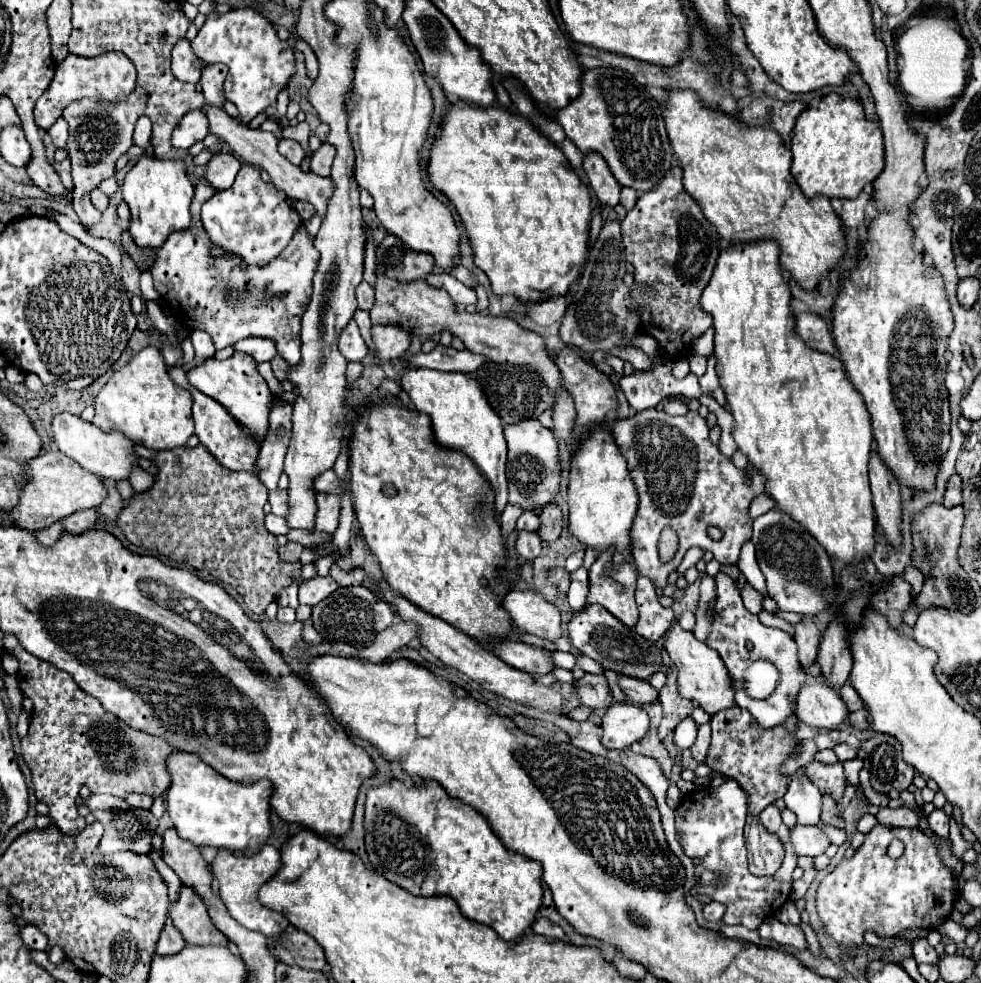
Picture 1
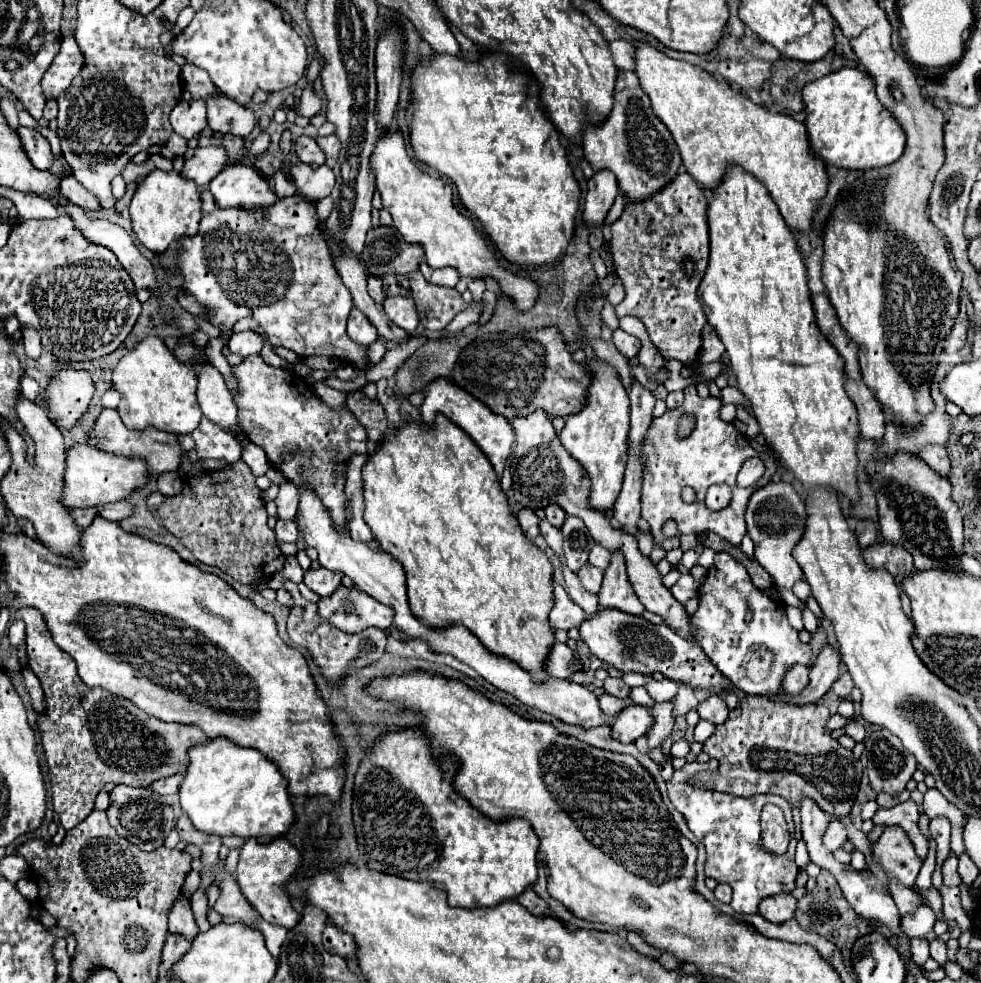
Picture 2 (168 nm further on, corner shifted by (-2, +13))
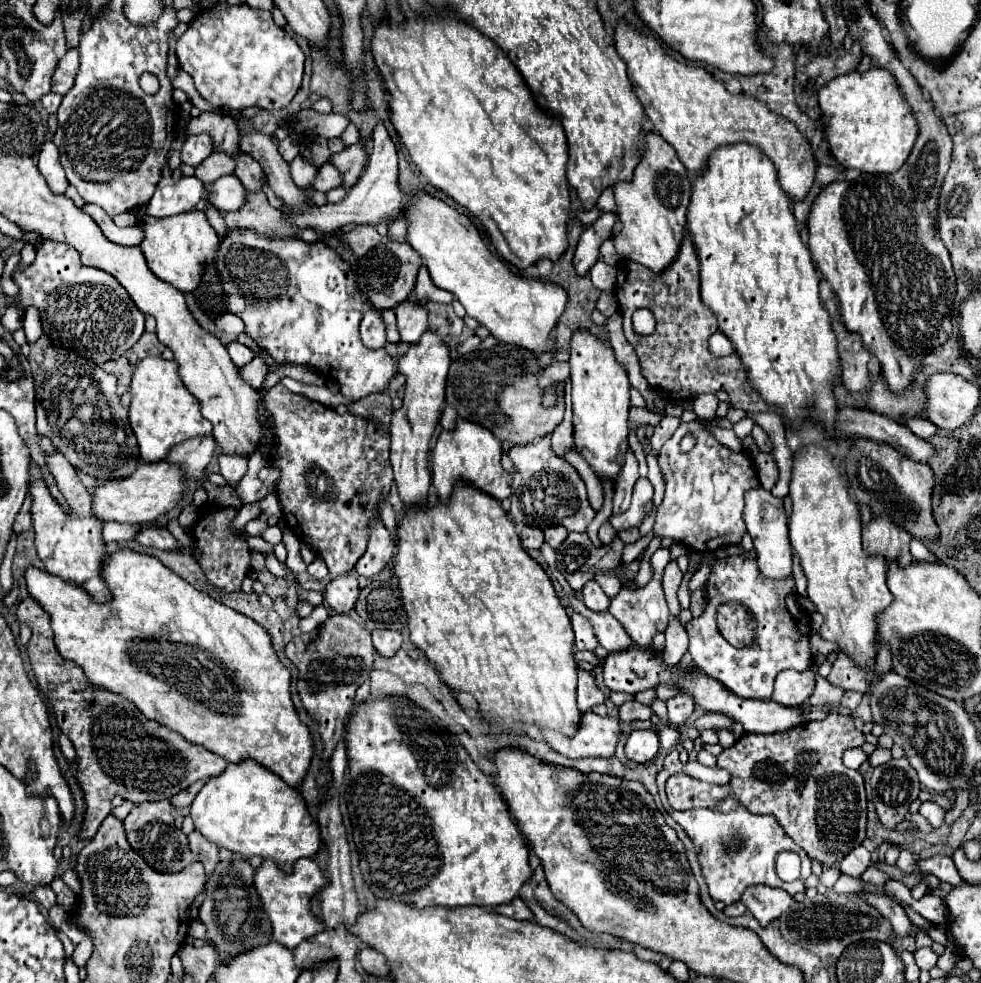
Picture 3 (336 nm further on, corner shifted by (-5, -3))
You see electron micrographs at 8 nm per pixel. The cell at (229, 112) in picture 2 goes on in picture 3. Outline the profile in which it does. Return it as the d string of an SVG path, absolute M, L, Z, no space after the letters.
M237 152L233 154L235 158L235 174L241 180L241 184L245 186L247 192L255 192L261 190L261 164L257 164L257 160L253 160L251 156L245 156L245 152Z

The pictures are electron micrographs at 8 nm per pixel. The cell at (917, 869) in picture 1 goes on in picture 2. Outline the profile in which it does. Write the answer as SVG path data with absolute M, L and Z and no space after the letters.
M888 826L884 830L884 834L880 836L880 840L876 844L872 844L872 846L874 846L874 858L882 864L884 872L892 872L900 880L900 884L906 886L906 888L910 888L916 882L916 876L918 876L918 870L922 866L922 860L916 856L912 842L908 840L906 832L900 826Z

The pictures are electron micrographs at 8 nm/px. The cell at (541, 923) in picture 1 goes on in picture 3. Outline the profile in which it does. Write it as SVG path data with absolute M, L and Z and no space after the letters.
M515 898L515 900L509 904L509 918L533 920L533 912L529 910L529 906L527 906L521 898Z

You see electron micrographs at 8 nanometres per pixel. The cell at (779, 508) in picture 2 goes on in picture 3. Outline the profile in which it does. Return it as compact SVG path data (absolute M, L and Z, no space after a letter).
M753 488L745 494L745 510L743 510L743 520L747 526L747 532L753 538L755 552L757 552L757 564L763 576L771 580L787 580L791 578L791 568L793 568L793 554L791 554L791 544L789 544L789 532L787 532L787 514L783 508L783 500L775 498L771 492L765 488Z

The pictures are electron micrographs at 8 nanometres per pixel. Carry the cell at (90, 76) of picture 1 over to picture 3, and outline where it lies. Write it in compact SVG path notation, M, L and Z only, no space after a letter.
M71 48L55 68L55 74L51 78L51 90L65 96L69 92L69 88L73 88L73 80L77 76L77 66L79 66L79 52L77 52L77 48Z

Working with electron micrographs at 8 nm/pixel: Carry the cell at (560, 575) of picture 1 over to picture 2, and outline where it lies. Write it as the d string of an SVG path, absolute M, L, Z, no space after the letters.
M574 516L566 518L562 526L562 534L564 534L566 564L572 572L578 572L588 562L588 554L594 540L590 540L590 534L586 532L584 524L580 524L580 520Z

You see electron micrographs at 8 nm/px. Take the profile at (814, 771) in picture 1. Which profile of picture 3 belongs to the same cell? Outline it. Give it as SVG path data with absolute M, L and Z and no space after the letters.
M829 714L825 720L781 734L743 734L717 756L717 766L731 774L729 784L713 786L687 774L677 774L667 780L667 796L675 810L713 808L725 796L733 796L753 814L773 814L809 858L829 868L865 838L867 802L863 778L859 770L849 770L841 762L847 748L863 742L863 734L855 728L853 718L843 714Z

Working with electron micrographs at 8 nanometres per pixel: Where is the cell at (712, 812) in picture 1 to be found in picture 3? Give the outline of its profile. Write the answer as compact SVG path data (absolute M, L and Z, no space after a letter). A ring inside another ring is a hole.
M671 750L667 754L667 758L663 760L661 772L657 774L657 786L659 786L663 806L673 816L673 820L679 822L679 826L687 832L687 836L693 840L695 850L697 850L697 858L703 866L703 876L709 884L709 894L715 902L723 902L723 904L739 902L745 888L751 888L751 886L757 886L757 884L767 884L767 886L773 886L773 888L781 888L781 890L789 892L791 896L795 896L799 892L805 892L803 882L811 874L811 860L809 860L809 856L805 856L805 850L801 850L797 844L793 844L793 840L785 834L781 824L777 824L777 820L773 820L773 816L755 816L755 814L747 812L733 798L727 798L725 802L721 802L713 810L709 810L709 808L673 810L669 806L669 800L667 800L667 794L665 794L665 782L667 782L669 776L673 776L677 772L685 772L685 774L701 780L701 782L711 782L711 784L727 784L729 782L729 772L721 770L717 766L713 766L713 768L703 766L701 762L681 764L679 756L677 756L677 750ZM783 850L797 852L799 858L801 858L801 876L793 884L783 882L775 872L775 858Z

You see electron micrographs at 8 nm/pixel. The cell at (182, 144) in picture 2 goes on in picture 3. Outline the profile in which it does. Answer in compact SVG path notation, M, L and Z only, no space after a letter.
M214 151L195 168L195 176L207 185L225 174L232 174L235 170L235 164L231 156Z

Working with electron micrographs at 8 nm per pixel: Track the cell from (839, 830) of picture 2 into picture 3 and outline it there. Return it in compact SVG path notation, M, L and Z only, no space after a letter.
M857 846L853 848L853 852L849 852L849 856L845 856L845 860L841 860L839 868L843 874L859 878L869 868L869 864L871 864L869 850L865 850L863 846Z

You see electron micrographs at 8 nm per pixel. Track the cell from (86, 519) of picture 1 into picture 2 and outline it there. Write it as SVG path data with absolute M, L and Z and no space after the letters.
M126 500L100 506L100 516L104 516L106 520L112 520L112 522L120 522L120 520L132 516L132 514L134 514L134 506Z

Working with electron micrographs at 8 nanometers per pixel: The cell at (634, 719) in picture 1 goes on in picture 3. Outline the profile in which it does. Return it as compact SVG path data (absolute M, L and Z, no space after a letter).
M633 730L625 742L625 756L637 764L645 764L659 752L659 736L655 730Z

